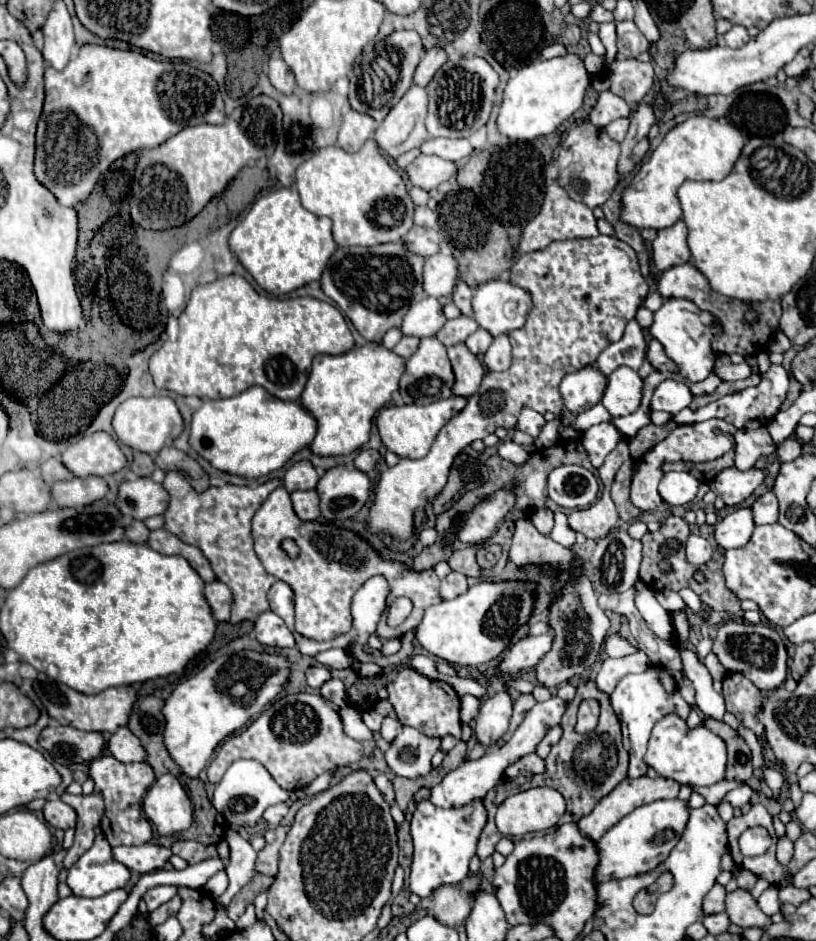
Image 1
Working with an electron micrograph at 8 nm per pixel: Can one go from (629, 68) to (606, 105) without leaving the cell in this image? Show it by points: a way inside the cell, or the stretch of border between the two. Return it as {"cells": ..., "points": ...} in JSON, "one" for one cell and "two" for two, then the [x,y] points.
{"cells":"two","points":[[609,90],[612,93],[614,93],[614,95],[622,97],[622,99],[626,101],[626,103],[629,103],[629,106],[633,108]]}

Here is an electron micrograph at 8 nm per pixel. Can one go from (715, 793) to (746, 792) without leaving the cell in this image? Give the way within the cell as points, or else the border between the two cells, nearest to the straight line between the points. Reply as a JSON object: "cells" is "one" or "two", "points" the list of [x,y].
{"cells":"two","points":[[721,802],[726,793],[729,793],[732,789],[735,789],[737,786],[743,785],[744,783]]}

